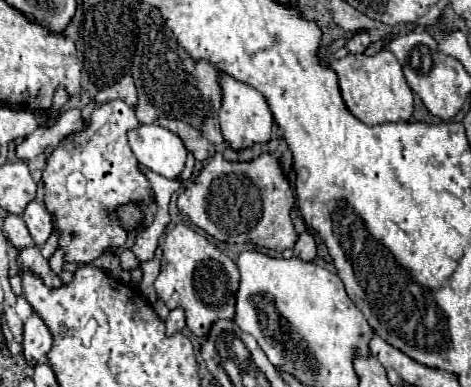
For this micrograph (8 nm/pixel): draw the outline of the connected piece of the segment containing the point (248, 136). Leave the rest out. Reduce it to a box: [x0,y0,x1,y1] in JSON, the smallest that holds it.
[219,72,273,150]

